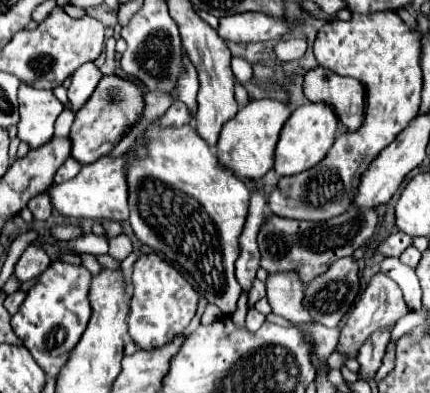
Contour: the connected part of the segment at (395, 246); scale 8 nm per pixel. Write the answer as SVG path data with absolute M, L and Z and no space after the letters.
M397 231L385 243L381 243L381 247L377 251L381 251L383 255L389 255L389 257L399 257L411 243L413 243L413 237L409 237L403 231Z

